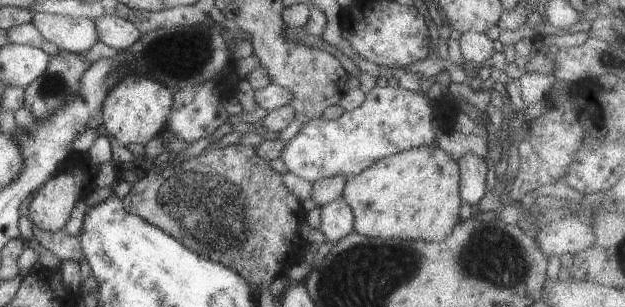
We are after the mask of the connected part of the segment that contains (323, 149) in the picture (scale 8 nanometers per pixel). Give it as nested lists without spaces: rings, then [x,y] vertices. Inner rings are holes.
[[[374,85],[365,94],[364,102],[360,106],[344,111],[338,119],[325,121],[320,118],[303,123],[298,134],[290,140],[286,140],[286,146],[284,146],[279,158],[286,166],[288,173],[313,183],[315,180],[334,175],[350,174],[352,176],[358,174],[379,158],[412,147],[436,146],[433,136],[438,130],[437,128],[440,128],[440,124],[444,122],[444,120],[441,120],[441,104],[429,106],[424,95],[417,92],[408,92],[400,87],[394,89],[387,85],[385,87]]]

